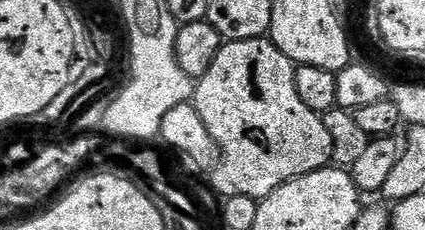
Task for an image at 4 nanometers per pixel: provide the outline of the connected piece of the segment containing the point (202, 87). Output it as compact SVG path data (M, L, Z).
M257 37L247 41L226 41L216 59L212 59L212 67L208 67L203 77L197 78L192 104L200 111L208 135L212 135L218 144L218 164L212 170L214 193L222 193L223 198L244 195L261 199L292 179L331 164L334 155L332 135L328 135L322 117L313 113L301 101L300 95L296 95L295 68L294 62L289 61L273 41Z

